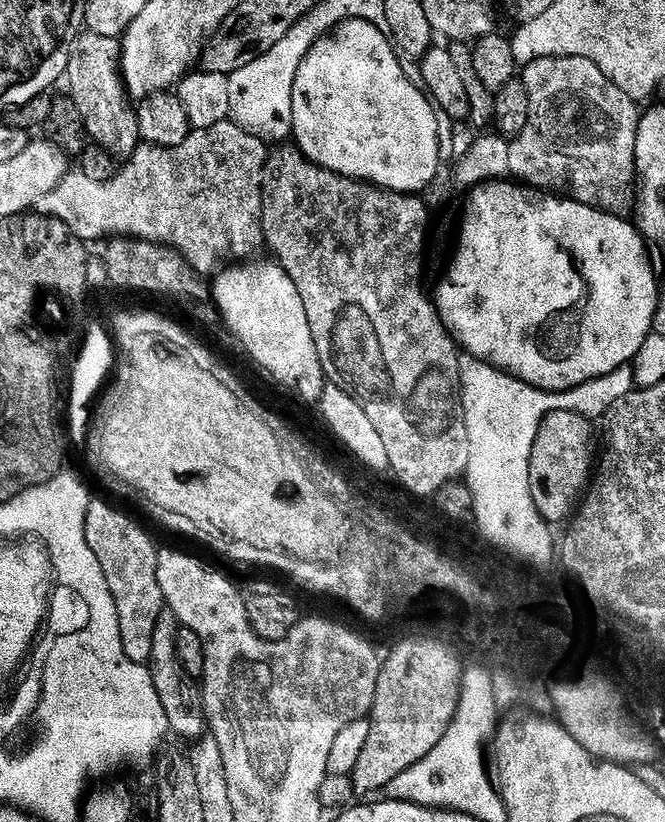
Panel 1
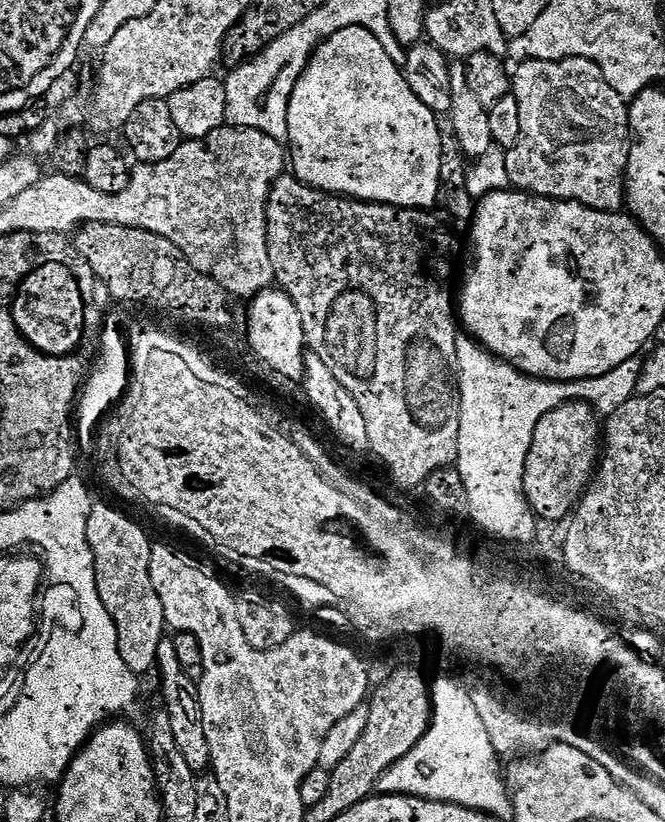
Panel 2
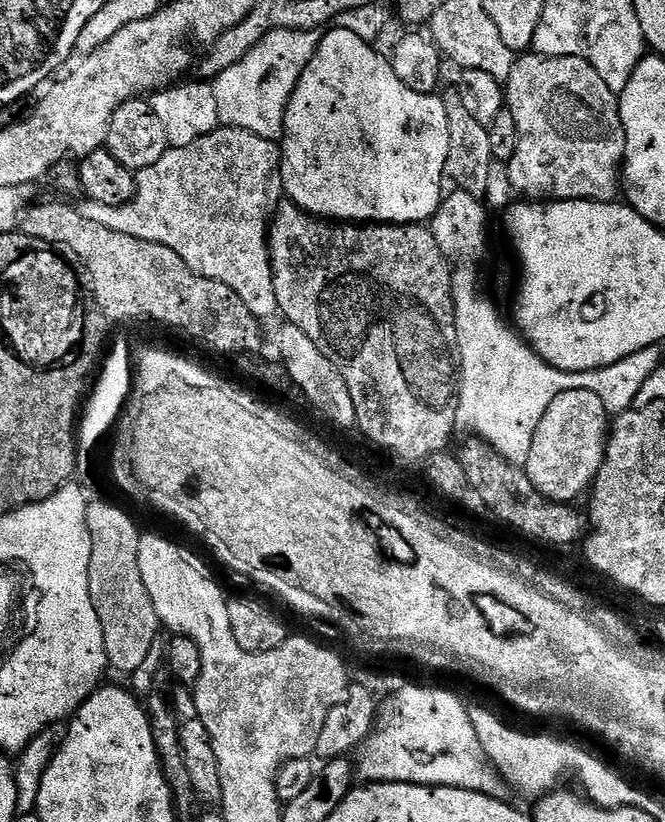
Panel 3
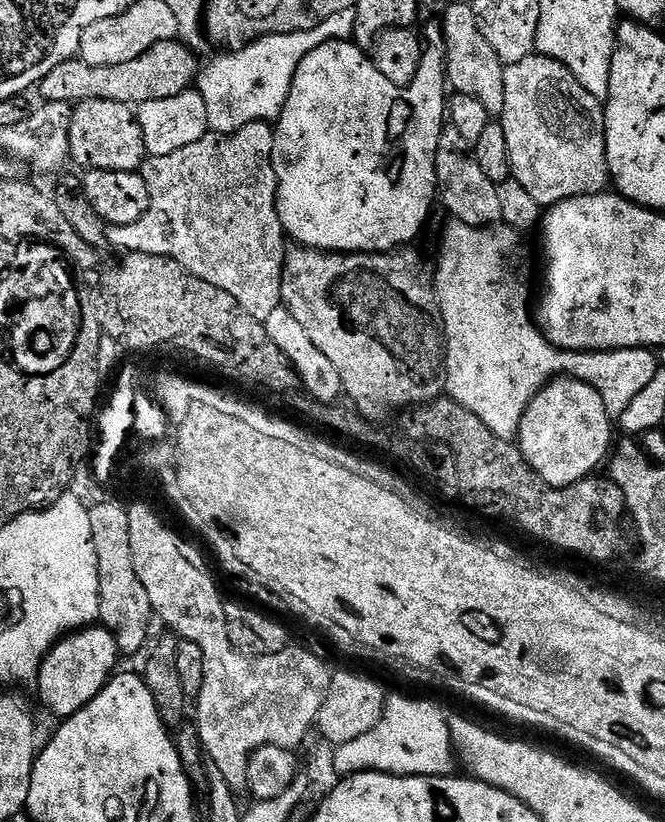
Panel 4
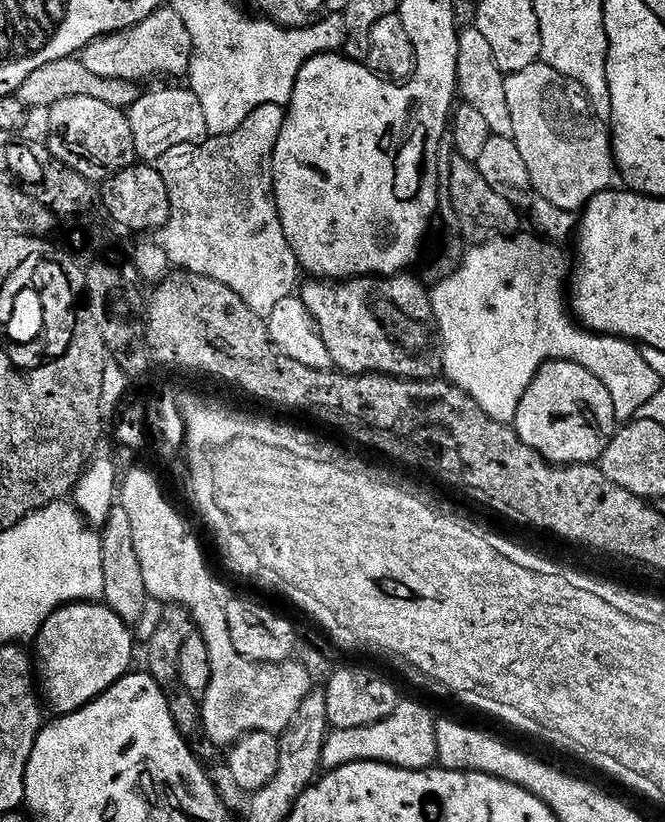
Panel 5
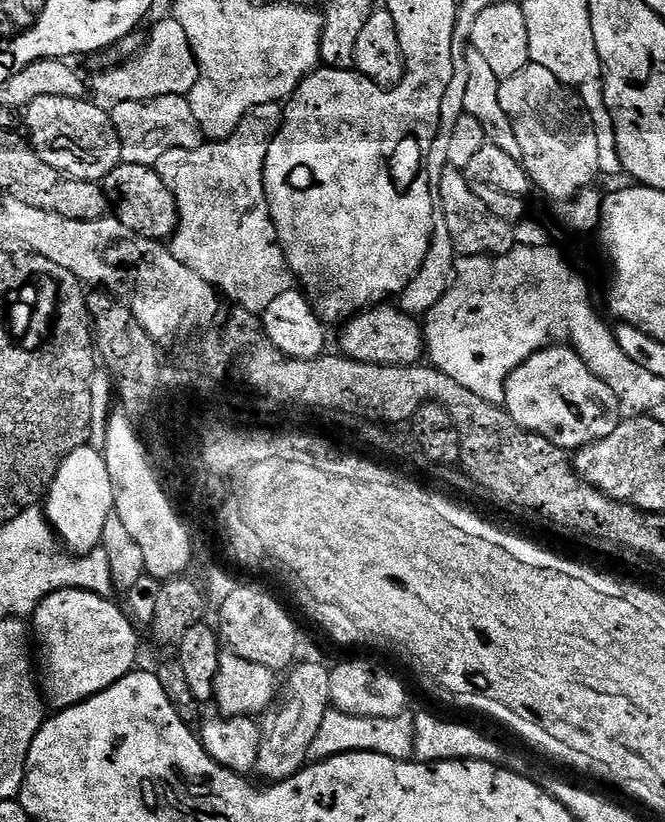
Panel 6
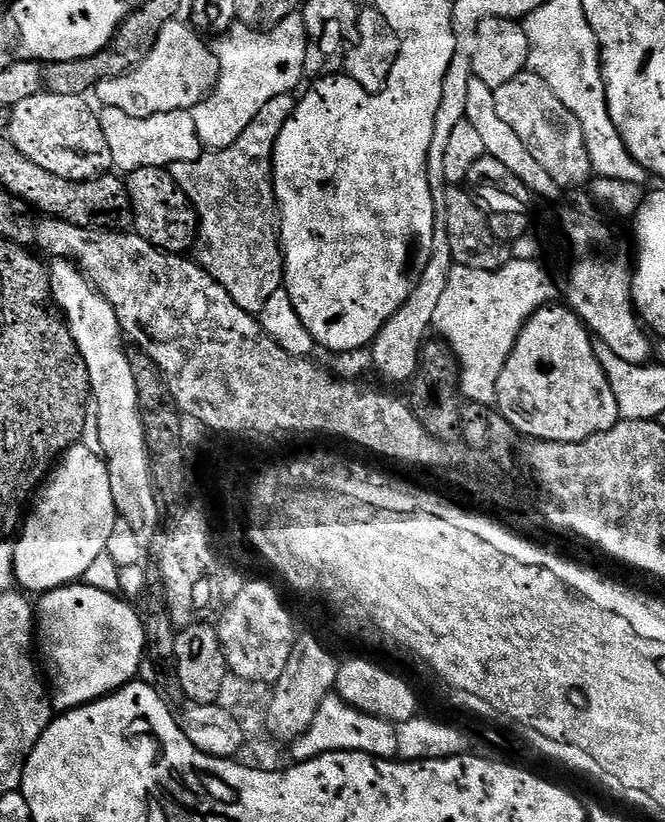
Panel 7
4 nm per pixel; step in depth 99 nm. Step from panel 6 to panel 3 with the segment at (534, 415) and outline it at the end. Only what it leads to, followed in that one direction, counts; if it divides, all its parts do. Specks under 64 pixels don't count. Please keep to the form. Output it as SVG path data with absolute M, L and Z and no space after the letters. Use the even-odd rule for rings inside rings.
M566 390L550 402L534 442L530 442L530 458L526 471L530 482L547 500L572 504L591 489L604 461L604 449L610 431L610 413L602 406L602 398L590 390Z

